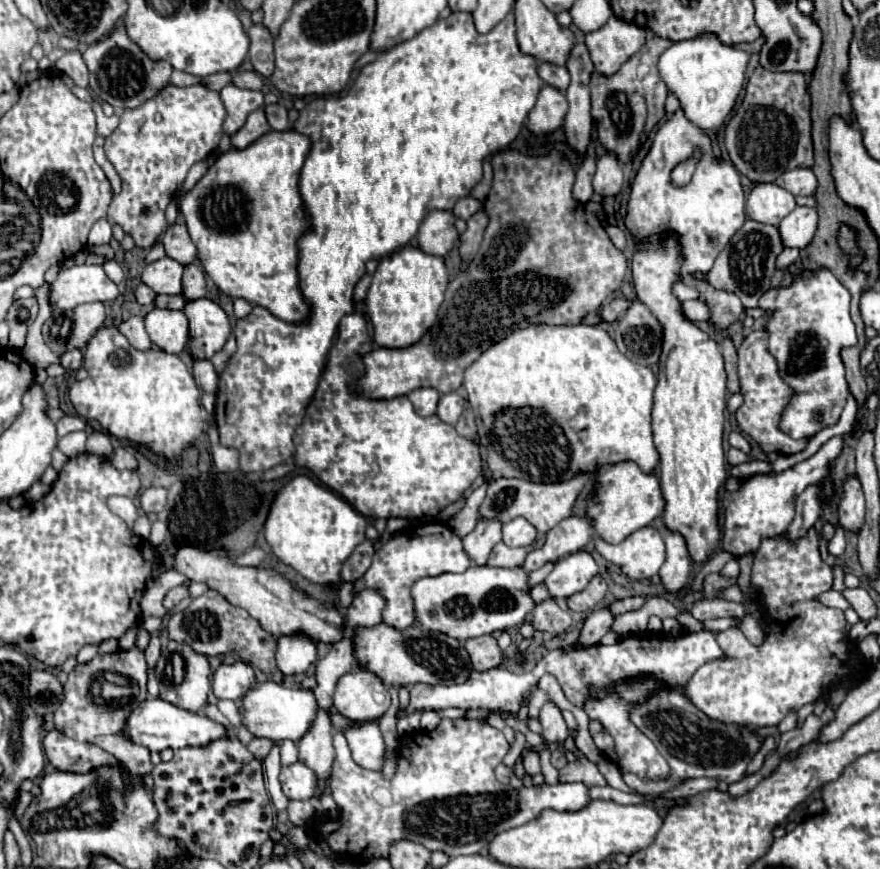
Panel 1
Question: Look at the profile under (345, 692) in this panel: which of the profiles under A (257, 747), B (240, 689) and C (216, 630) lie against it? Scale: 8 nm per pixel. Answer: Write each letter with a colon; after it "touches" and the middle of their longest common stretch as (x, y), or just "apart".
A: apart
B: apart
C: apart

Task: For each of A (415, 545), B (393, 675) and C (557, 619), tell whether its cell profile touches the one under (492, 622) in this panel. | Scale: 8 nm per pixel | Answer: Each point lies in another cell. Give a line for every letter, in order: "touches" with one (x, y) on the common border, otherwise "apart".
A: touches (431, 577)
B: touches (440, 632)
C: touches (533, 610)

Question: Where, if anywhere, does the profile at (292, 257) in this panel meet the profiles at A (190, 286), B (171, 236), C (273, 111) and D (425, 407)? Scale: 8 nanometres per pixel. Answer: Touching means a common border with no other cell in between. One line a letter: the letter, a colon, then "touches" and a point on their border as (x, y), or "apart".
A: touches (202, 269)
B: touches (190, 237)
C: touches (281, 130)
D: apart

